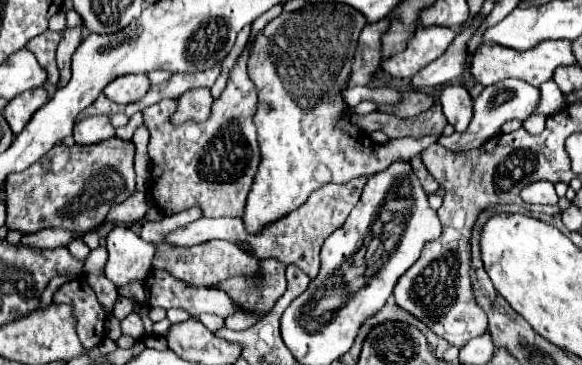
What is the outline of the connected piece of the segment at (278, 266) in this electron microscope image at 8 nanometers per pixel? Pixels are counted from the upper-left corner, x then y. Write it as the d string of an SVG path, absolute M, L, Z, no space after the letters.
M267 258L261 262L261 276L255 284L249 282L249 278L229 278L229 282L221 282L217 288L225 290L241 310L261 316L267 314L285 292L285 264L277 258Z

